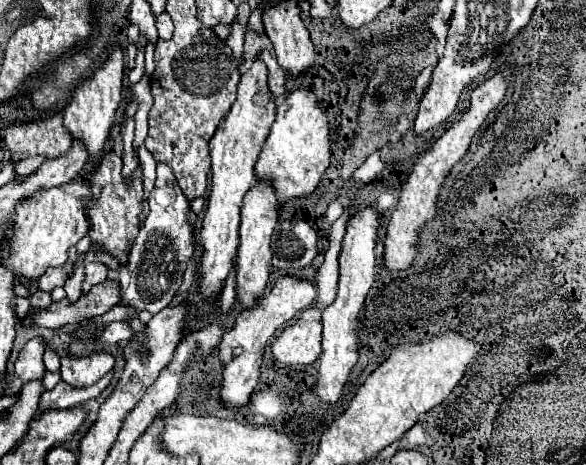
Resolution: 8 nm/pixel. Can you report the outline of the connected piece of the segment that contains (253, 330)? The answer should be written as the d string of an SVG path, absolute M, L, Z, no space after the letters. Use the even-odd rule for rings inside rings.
M284 275L284 277L276 279L276 283L268 295L260 297L254 307L244 309L238 315L234 327L228 333L224 333L224 337L218 345L218 359L224 365L224 373L222 373L224 383L222 383L220 395L224 399L226 409L236 409L236 407L248 403L248 399L258 383L258 377L260 377L260 363L264 357L266 343L270 341L270 337L274 337L274 333L284 323L292 321L300 311L304 311L310 303L314 303L314 297L316 297L316 289L308 279ZM234 347L242 347L242 353L238 357L232 355Z

